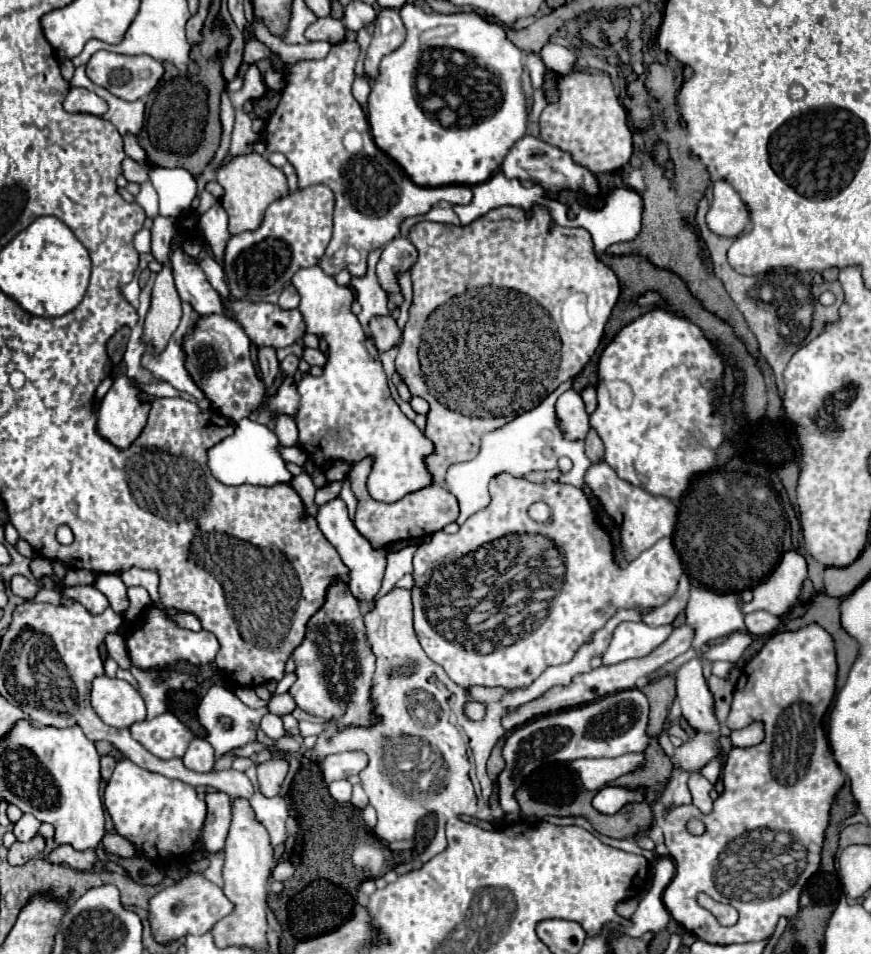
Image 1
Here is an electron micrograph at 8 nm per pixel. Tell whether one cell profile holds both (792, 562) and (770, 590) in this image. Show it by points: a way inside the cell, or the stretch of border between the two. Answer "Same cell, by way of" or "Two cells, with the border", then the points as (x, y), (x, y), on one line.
Same cell, by way of (787, 579)

